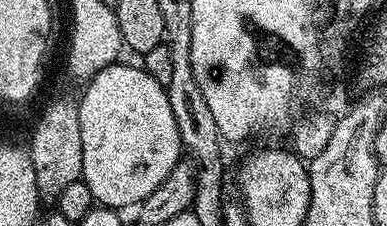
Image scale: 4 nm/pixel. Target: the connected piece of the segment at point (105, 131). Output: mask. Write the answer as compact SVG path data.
M116 61L111 63L105 69L101 69L86 84L87 87L83 91L83 96L78 96L79 104L79 120L81 121L81 141L83 142L83 182L89 185L89 193L93 193L96 204L112 209L124 209L123 207L134 208L143 202L145 197L149 197L149 193L153 193L153 189L157 189L157 185L161 185L161 181L165 181L165 177L169 177L169 169L173 169L173 165L179 162L181 158L181 148L183 142L177 133L177 120L173 117L173 109L169 106L169 97L167 96L166 86L158 83L149 72L143 70L142 66L135 65L130 67L124 61Z

